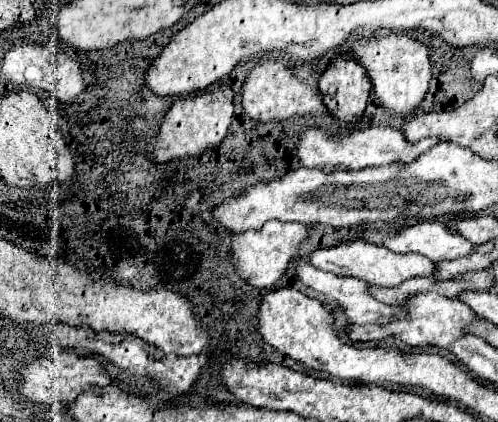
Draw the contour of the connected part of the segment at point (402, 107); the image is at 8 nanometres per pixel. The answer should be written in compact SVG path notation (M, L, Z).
M401 31L389 33L387 37L357 37L353 41L353 53L359 63L367 67L375 95L391 115L407 113L423 101L431 79L431 61L429 51L421 41Z

